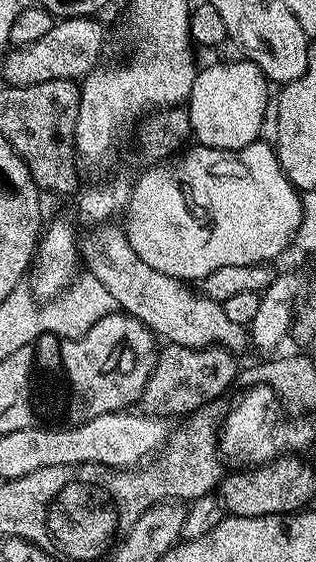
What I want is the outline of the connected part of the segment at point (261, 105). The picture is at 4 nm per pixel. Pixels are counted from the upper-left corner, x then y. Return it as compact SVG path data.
M240 62L202 66L196 72L187 110L192 138L200 146L214 147L220 151L242 151L247 145L258 142L260 135L257 134L265 123L265 110L271 107L271 84L254 63Z

